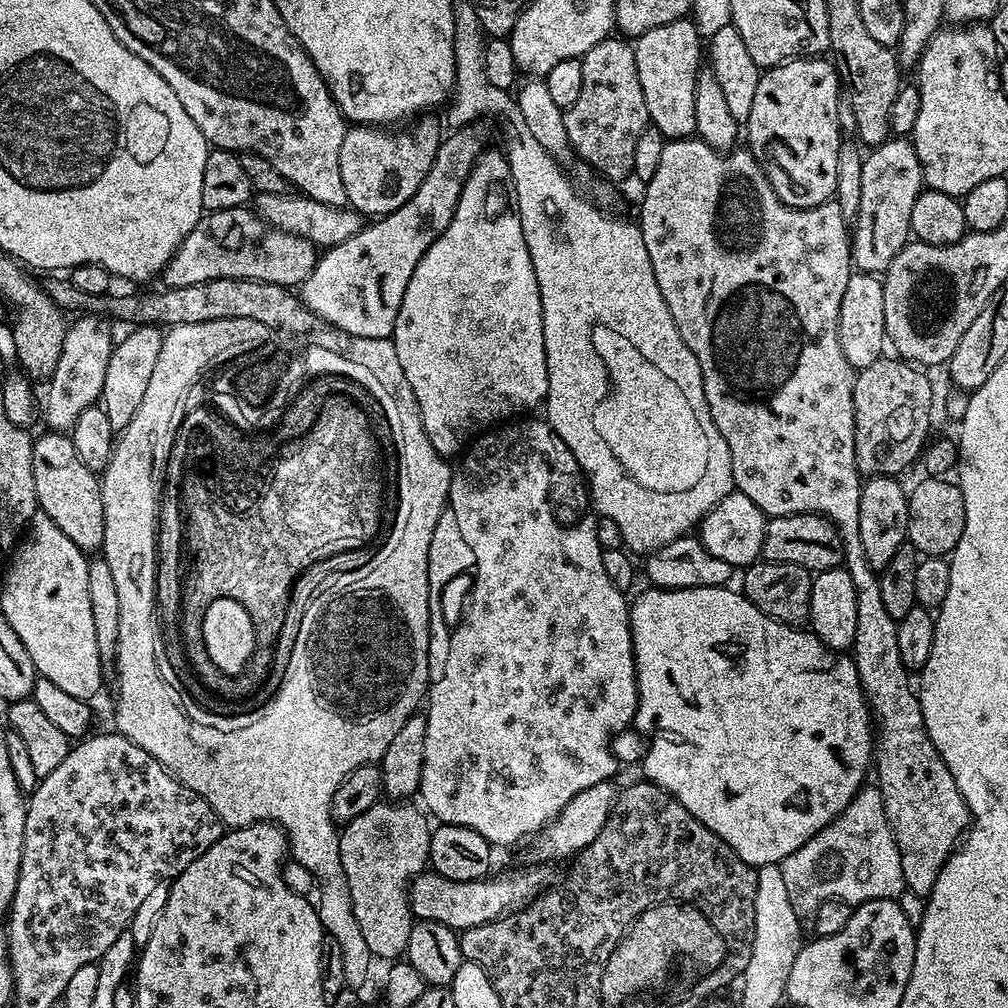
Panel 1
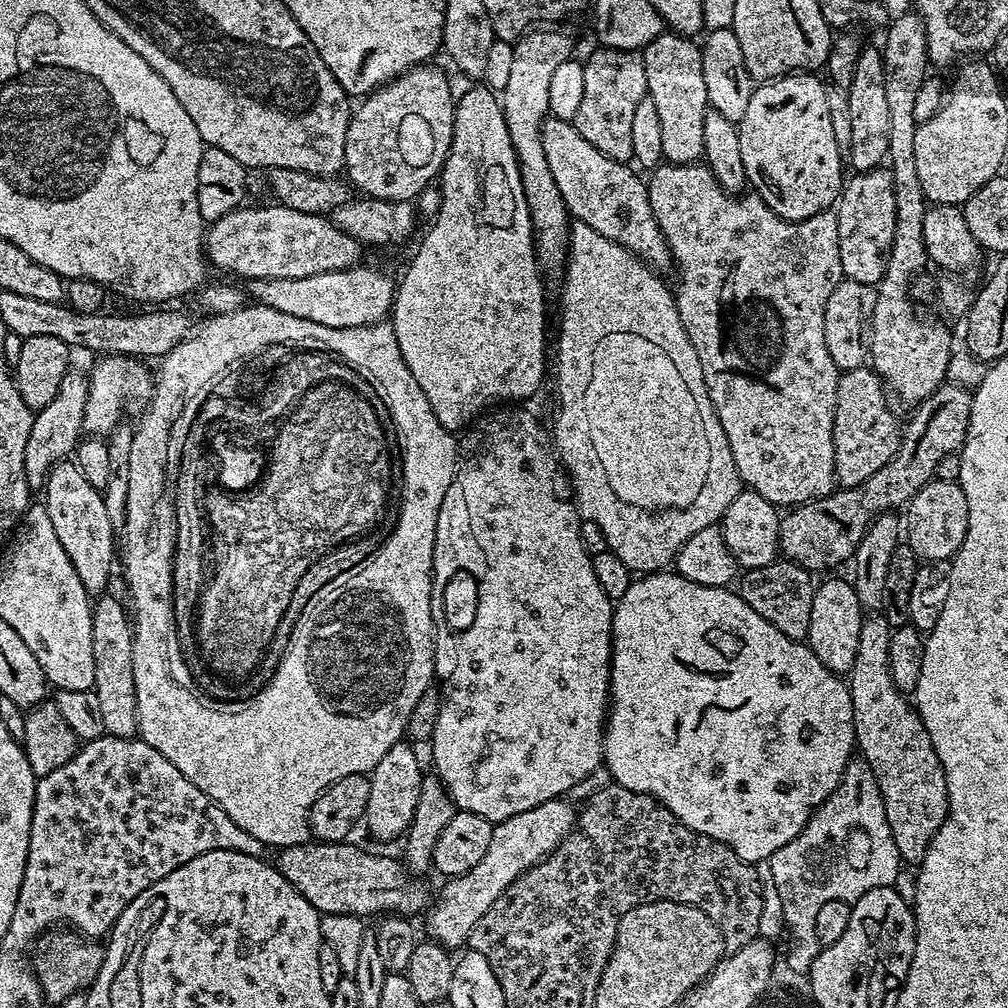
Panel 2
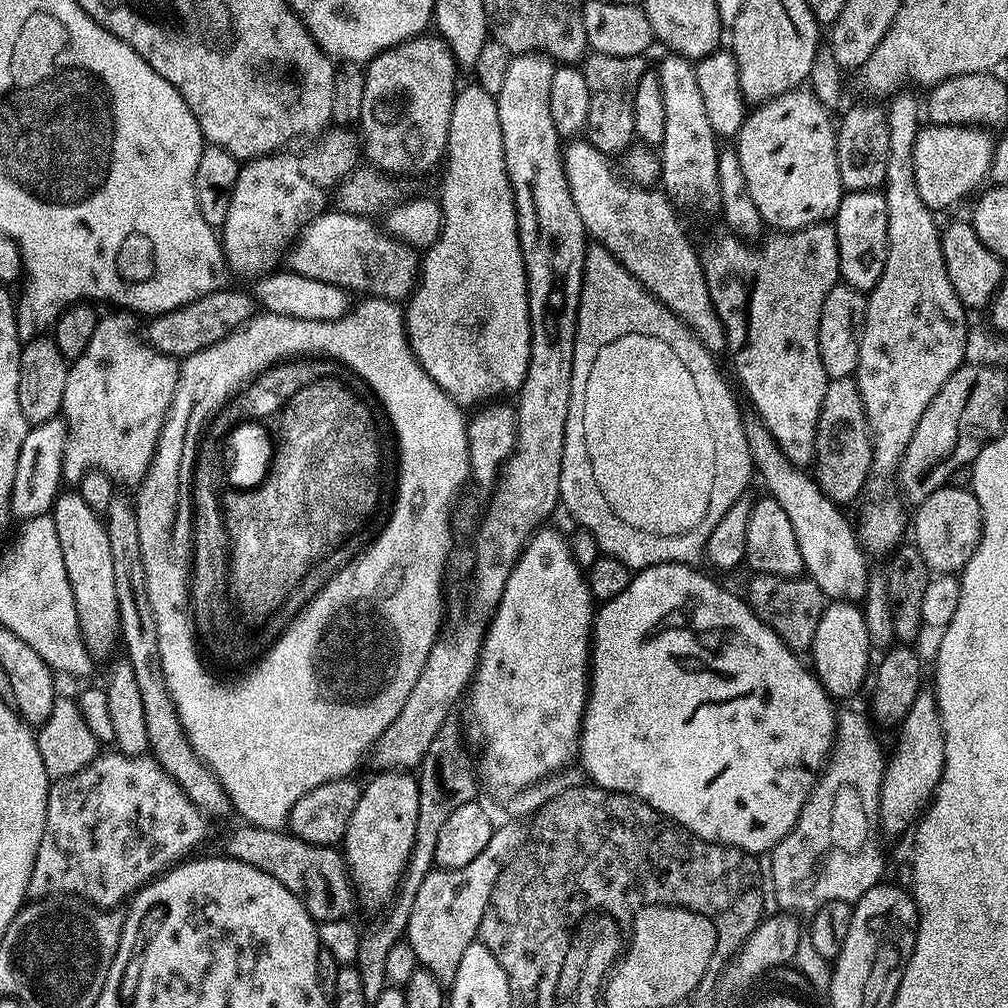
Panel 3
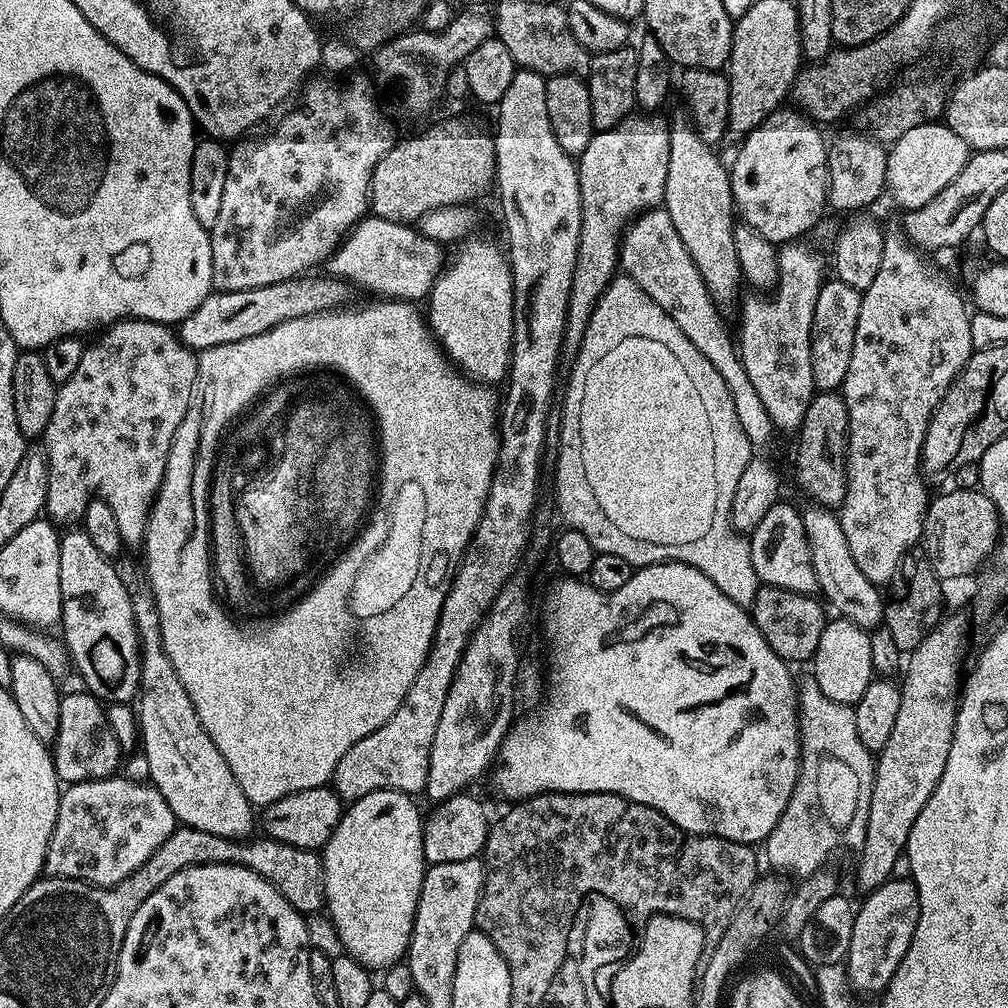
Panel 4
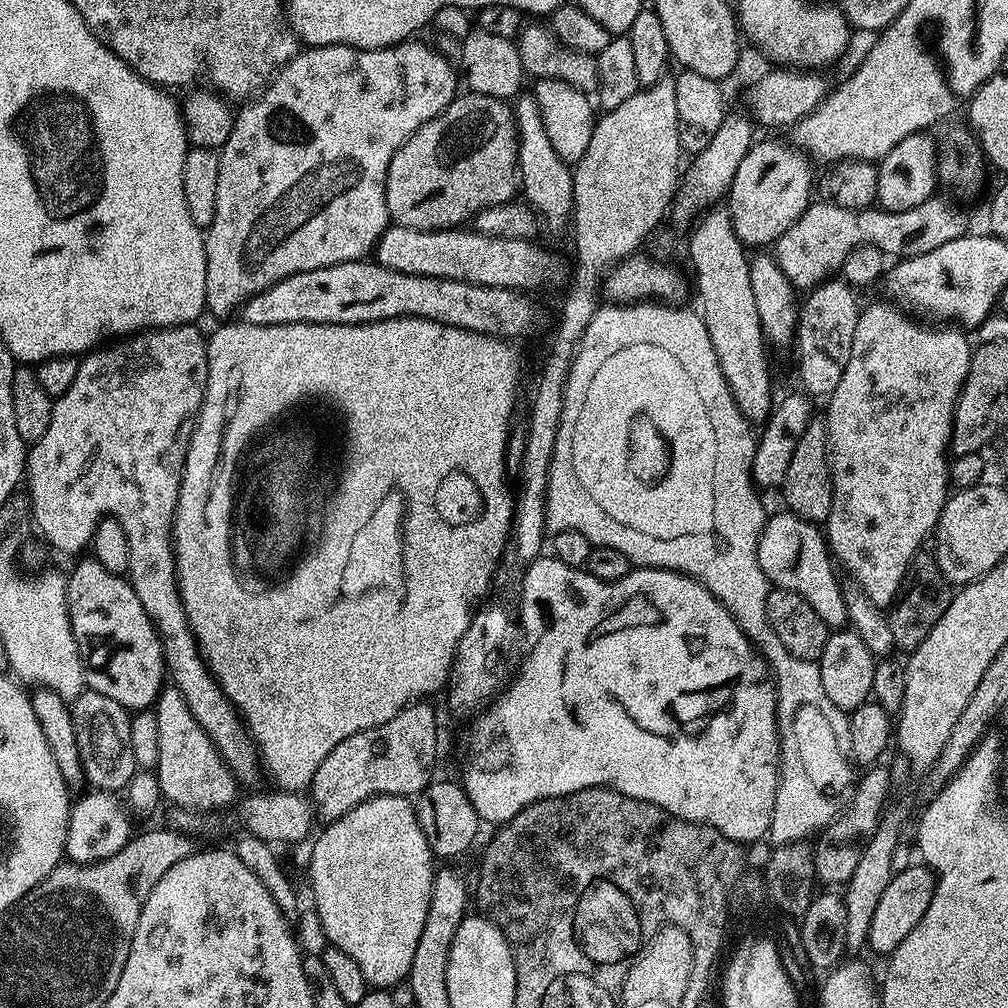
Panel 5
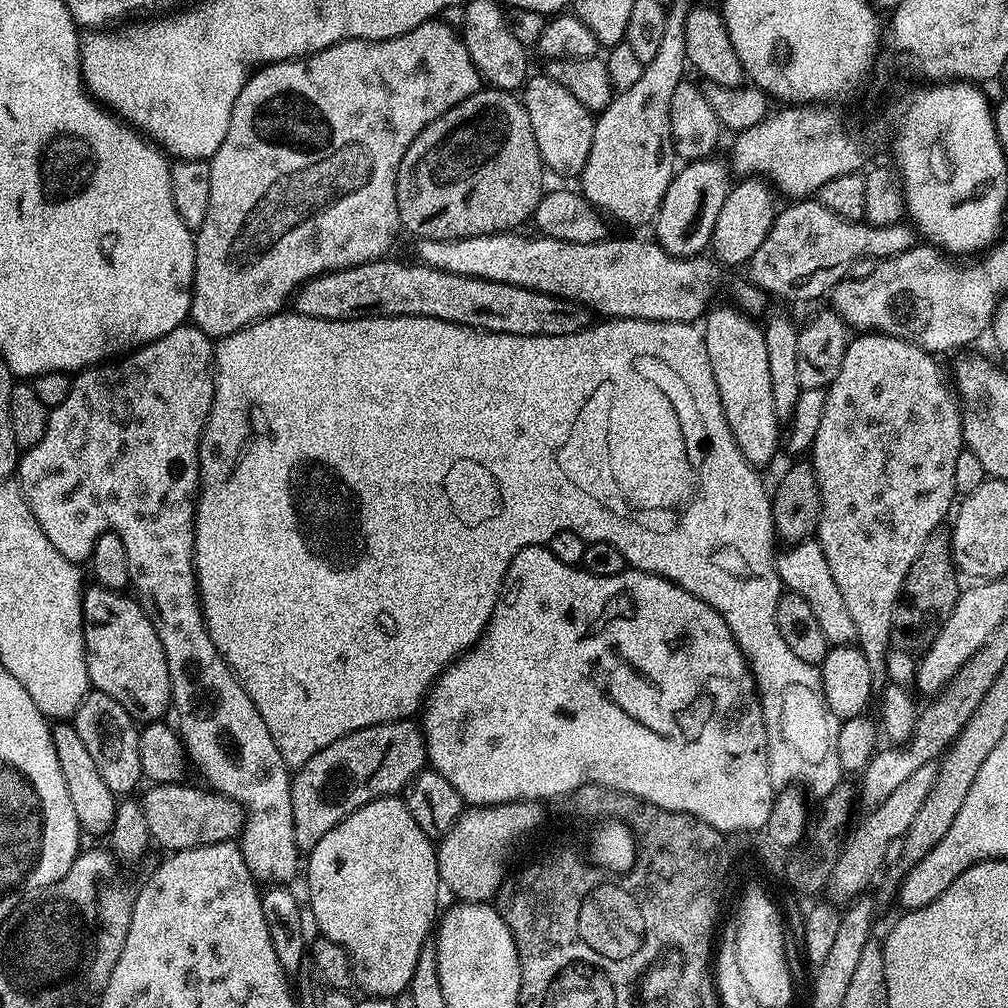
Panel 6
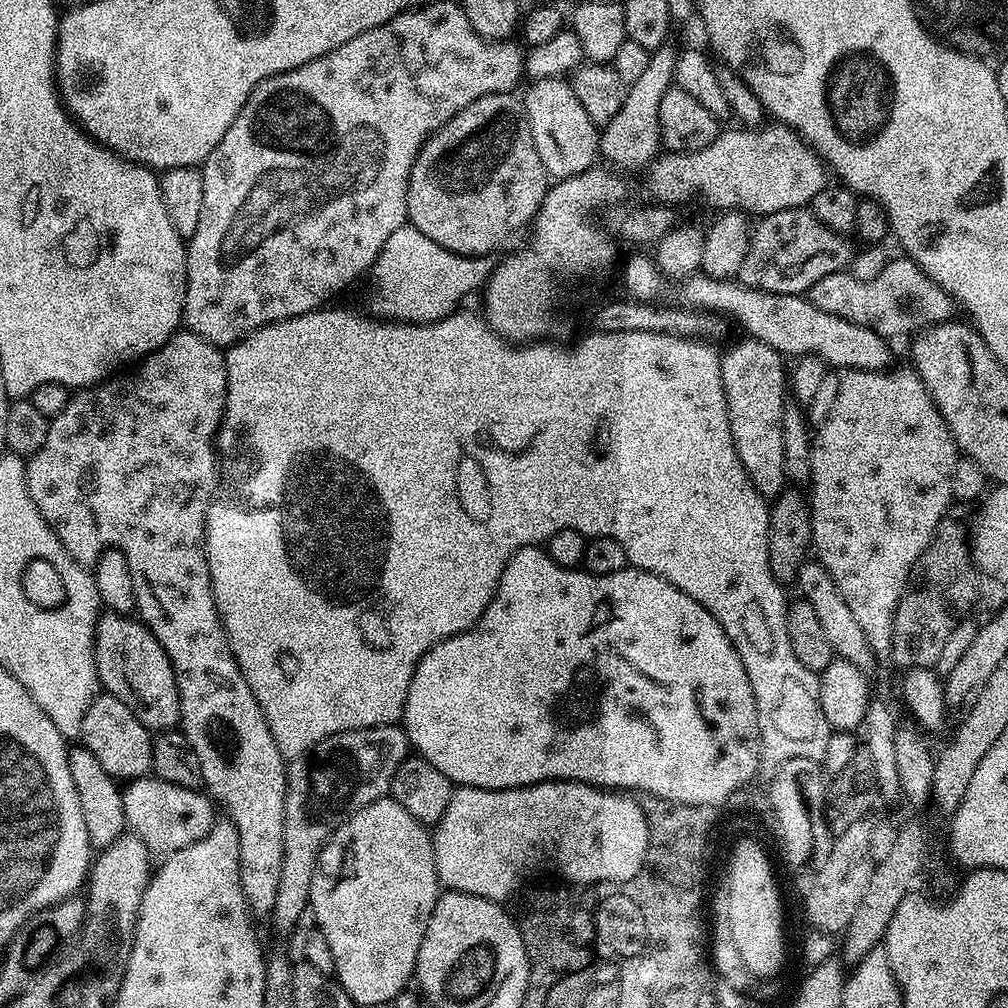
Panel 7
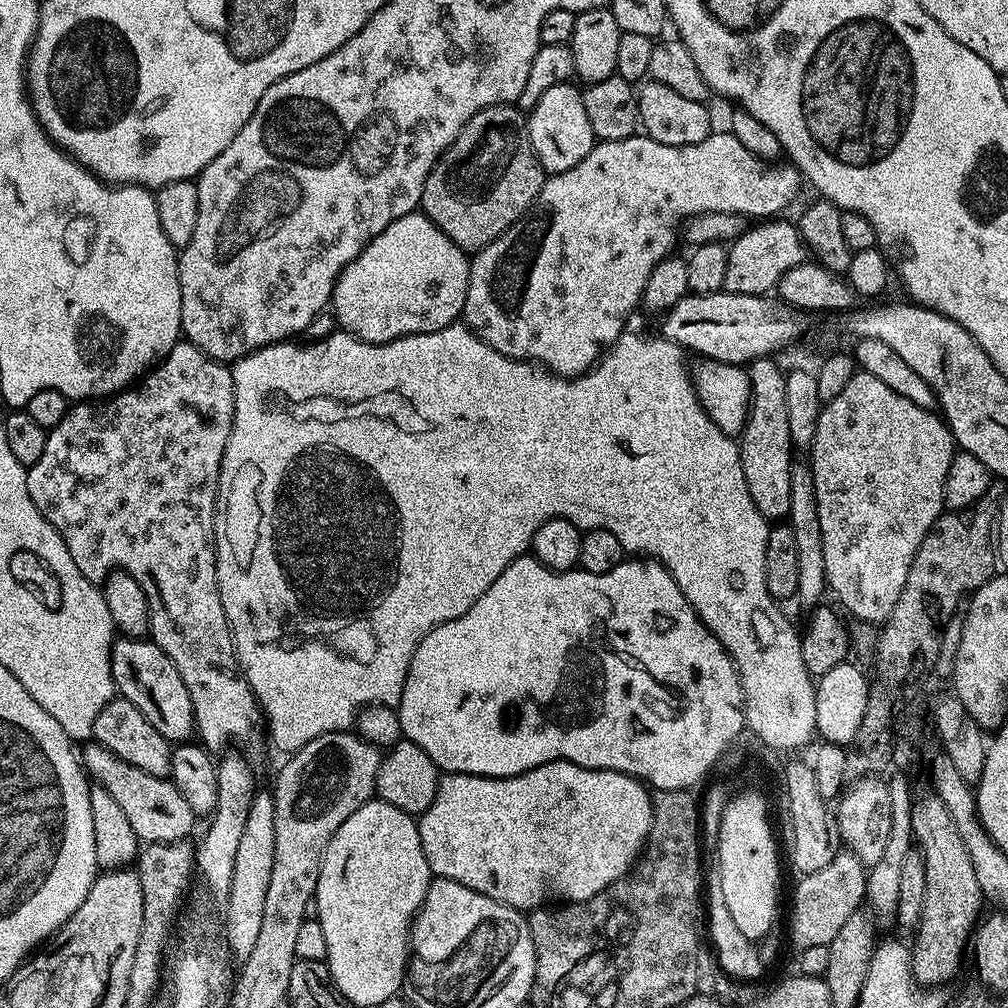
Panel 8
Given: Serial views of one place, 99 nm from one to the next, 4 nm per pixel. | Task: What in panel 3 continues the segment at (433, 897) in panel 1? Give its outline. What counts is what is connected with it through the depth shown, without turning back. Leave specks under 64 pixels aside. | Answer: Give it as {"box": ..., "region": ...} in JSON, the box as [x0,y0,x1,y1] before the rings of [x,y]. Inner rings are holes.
{"box":[223,824,358,922],"region":[[[252,824],[239,826],[224,840],[223,855],[231,860],[246,862],[246,866],[254,866],[262,870],[262,874],[270,874],[270,878],[278,878],[302,906],[317,922],[348,920],[351,912],[358,908],[358,897],[344,863],[344,857],[335,847],[326,844],[302,842],[302,838],[292,835],[291,831],[279,828],[255,828]]]}

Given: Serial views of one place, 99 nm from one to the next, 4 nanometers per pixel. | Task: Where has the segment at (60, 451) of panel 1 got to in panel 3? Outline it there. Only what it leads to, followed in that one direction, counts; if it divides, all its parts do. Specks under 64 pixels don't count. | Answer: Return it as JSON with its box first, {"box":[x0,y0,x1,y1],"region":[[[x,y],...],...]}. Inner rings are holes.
{"box":[50,490,120,661],"region":[[[76,490],[61,491],[50,514],[54,518],[55,528],[58,529],[62,562],[66,562],[66,574],[74,590],[74,606],[78,610],[78,626],[84,645],[97,661],[107,661],[115,648],[117,651],[120,640],[118,589],[114,587],[114,561],[110,555],[108,525],[102,519],[101,513],[86,506]]]}

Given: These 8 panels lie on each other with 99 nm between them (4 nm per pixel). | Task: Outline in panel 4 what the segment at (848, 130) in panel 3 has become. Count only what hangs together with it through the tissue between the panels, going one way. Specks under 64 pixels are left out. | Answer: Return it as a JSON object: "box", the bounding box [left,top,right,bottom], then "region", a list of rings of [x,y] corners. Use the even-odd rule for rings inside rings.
{"box":[828,132,888,214],"region":[[[848,132],[836,141],[828,144],[828,208],[837,208],[840,212],[856,214],[861,210],[868,210],[872,203],[881,195],[885,195],[888,183],[886,182],[886,162],[888,148],[871,134],[863,136],[860,132]]]}

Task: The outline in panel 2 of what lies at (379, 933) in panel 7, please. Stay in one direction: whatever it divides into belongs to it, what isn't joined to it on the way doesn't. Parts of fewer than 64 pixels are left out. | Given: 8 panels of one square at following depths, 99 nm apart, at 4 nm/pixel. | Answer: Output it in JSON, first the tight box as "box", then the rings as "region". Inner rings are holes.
{"box":[366,742,425,840],"region":[[[408,742],[390,746],[378,766],[370,773],[370,802],[366,813],[366,825],[380,840],[392,840],[403,837],[408,824],[414,818],[414,806],[418,806],[418,794],[425,773],[420,772],[420,760]]]}

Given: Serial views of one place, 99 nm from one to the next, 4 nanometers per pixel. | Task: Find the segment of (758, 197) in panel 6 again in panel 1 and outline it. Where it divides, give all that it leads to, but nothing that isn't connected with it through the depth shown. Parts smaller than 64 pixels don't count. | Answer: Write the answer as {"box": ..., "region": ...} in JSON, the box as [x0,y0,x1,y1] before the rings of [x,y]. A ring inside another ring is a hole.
{"box":[746,58,842,208],"region":[[[793,58],[785,64],[761,71],[754,106],[746,121],[747,151],[774,186],[778,198],[792,208],[813,208],[833,199],[838,177],[838,152],[842,141],[838,126],[838,102],[842,95],[842,77],[837,65],[828,58]]]}

